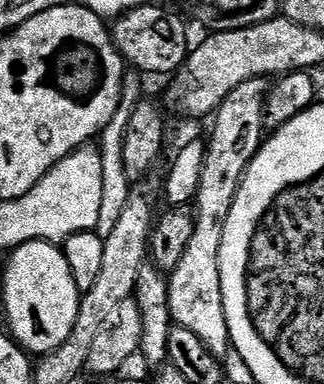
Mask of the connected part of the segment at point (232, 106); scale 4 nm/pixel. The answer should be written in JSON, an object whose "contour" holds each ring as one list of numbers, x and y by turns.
{"contour":[[261,78,242,82,238,90,230,90,222,102,222,106,214,113,216,125,212,128,212,137,206,140,204,149,204,165,200,171,198,194,194,201,194,234,190,234,190,246,182,254,182,262,168,276,168,309,172,315,172,323,177,328,190,330,190,334,200,338,205,346,218,357,227,357,230,352,228,338,228,323,222,298,222,278,220,277,220,251,222,250,222,234,226,234,226,218,230,218,230,206,234,206,234,198,238,194,240,184,244,180,250,162,260,153,260,148,266,139,264,126,264,103,268,97,270,84]]}

